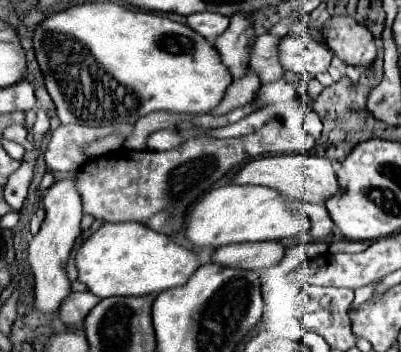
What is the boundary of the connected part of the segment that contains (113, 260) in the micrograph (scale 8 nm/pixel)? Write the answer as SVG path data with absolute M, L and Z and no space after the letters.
M140 222L102 224L76 254L78 280L84 282L98 298L160 294L186 284L198 266L200 258L192 250Z

